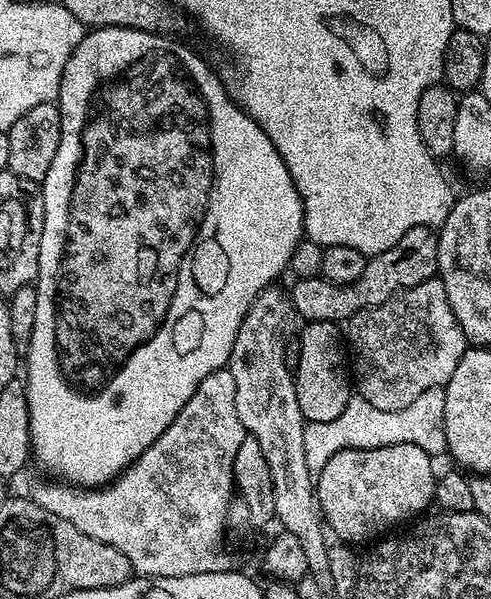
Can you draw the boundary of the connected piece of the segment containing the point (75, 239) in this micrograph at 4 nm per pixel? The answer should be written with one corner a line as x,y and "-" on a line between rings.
103,25
86,32
85,38
79,43
79,47
73,49
73,53
67,59
65,70
61,76
61,95
59,98
59,108
61,111
61,138
59,139
59,151
55,151
55,159
51,159
51,167
47,171
43,182
43,192
45,194
45,222
43,223
43,235
41,236
41,246
39,247
39,267
37,268
37,279
35,288
37,291
37,306
35,307
35,327
31,331
29,340
29,351
23,357
23,380
25,382
25,394
27,395
27,407
29,408
29,435
33,448
31,450
35,461
38,461
45,469
50,469
54,473
54,478
62,482
78,487
100,487
109,484
113,478
119,476
126,467
147,451
167,427
183,411
187,399
217,369
228,366
229,356
235,347
235,335
239,335
239,327
255,299
265,289
274,284
273,281
281,273
285,266
288,266
291,255
295,247
303,240
305,231
305,204
301,202
299,191
291,179
291,171
287,171
287,163
275,151
275,143
267,139
267,135
250,119
250,117
235,107
230,94
221,86
221,81
209,70
209,65
197,53
192,53
185,45
164,45
164,40
159,39
156,33
145,33
141,29
131,29
128,25

